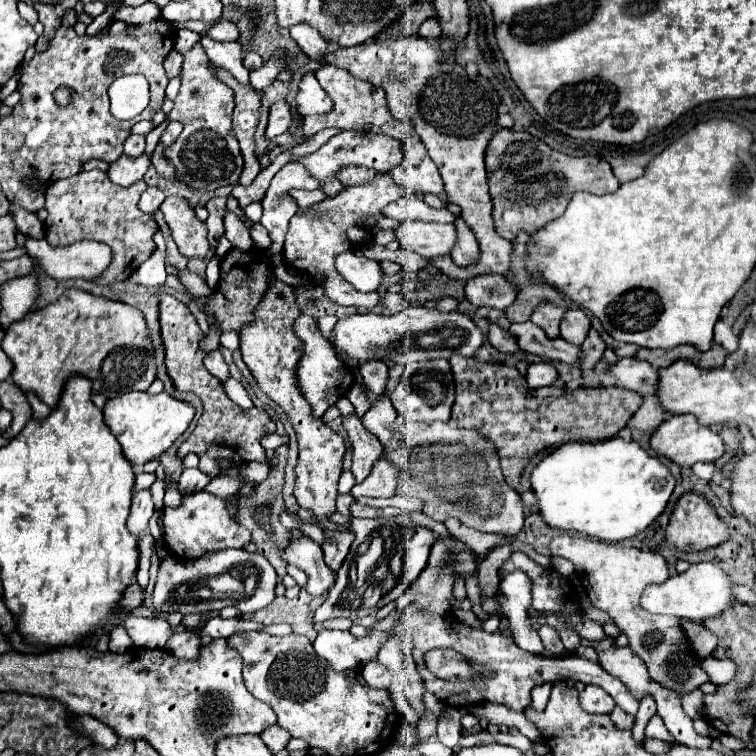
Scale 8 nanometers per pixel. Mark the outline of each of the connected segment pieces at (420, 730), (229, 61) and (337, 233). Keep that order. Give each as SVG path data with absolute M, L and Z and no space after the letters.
M427 710L427 718L425 720L421 720L419 722L419 726L417 726L417 744L421 744L421 742L425 742L431 734L435 734L435 728L437 728L437 722L433 722L433 714Z
M201 38L201 44L213 64L227 68L239 82L249 86L249 72L241 62L241 46L237 42L217 42L213 38Z
M381 174L371 184L345 188L339 196L313 204L311 208L317 208L317 212L325 212L325 216L295 214L289 220L289 230L287 230L285 248L283 248L285 260L293 268L307 272L315 280L319 280L321 286L325 288L325 294L333 302L345 304L345 306L355 306L355 308L365 308L365 310L375 308L379 304L379 294L377 292L367 292L367 294L357 292L349 282L345 282L335 270L335 256L339 252L363 246L371 238L371 234L367 232L367 228L363 224L363 218L367 214L379 214L385 204L389 204L389 202L393 202L405 194L407 192L403 188L399 188L387 174Z

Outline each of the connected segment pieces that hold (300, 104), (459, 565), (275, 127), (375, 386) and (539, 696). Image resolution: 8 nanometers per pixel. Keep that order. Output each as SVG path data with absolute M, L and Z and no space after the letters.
M305 74L299 82L299 92L295 96L297 100L297 112L307 114L323 114L333 108L333 102L325 94L325 90L317 84L317 78L313 74Z
M437 540L431 548L431 556L427 562L427 568L421 572L421 576L417 578L417 594L413 598L413 602L421 604L425 608L425 612L433 612L433 614L443 614L443 612L451 612L449 608L449 598L453 596L453 576L455 572L461 572L463 576L471 574L477 568L477 558L473 552L467 550L465 544L461 544L459 540Z
M275 102L269 108L269 122L265 128L265 136L273 138L277 134L287 132L291 126L291 110L287 102Z
M369 360L359 366L359 374L373 396L381 396L381 392L385 392L385 384L389 380L389 368L385 362Z
M545 682L545 684L537 686L537 688L533 688L533 702L531 702L531 706L541 712L545 708L545 704L547 704L549 692L551 692L551 682Z

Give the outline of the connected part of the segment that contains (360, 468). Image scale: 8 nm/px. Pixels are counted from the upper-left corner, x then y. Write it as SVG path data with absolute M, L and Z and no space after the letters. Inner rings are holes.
M355 412L347 418L343 418L343 428L345 428L345 432L349 436L349 442L351 442L351 448L353 448L351 472L355 474L357 482L361 482L369 476L373 462L377 462L383 456L383 446L361 424L361 418Z

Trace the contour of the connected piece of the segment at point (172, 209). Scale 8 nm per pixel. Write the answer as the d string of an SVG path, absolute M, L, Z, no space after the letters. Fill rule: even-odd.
M169 196L159 210L165 214L165 220L171 228L171 236L183 256L191 258L207 254L209 242L205 238L207 236L205 222L197 220L195 212L189 208L185 200Z

